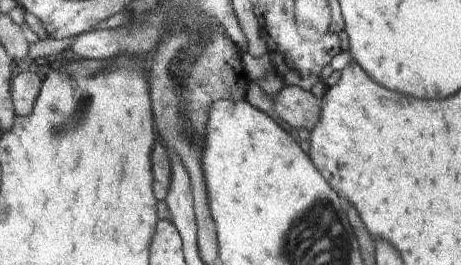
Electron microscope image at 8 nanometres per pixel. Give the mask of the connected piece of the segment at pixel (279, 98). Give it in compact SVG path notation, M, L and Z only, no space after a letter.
M282 86L271 97L272 109L277 117L291 129L310 131L320 117L319 99L298 86Z

